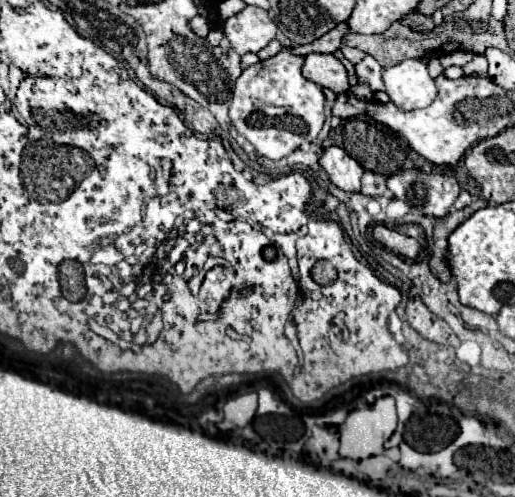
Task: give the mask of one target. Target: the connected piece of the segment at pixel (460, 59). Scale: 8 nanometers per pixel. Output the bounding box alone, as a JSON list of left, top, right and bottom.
[439,50,475,68]

